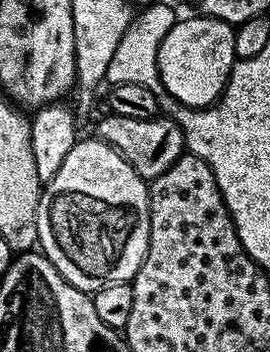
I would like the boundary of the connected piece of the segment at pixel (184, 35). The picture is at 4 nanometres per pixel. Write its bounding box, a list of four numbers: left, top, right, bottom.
[158,17,238,108]

